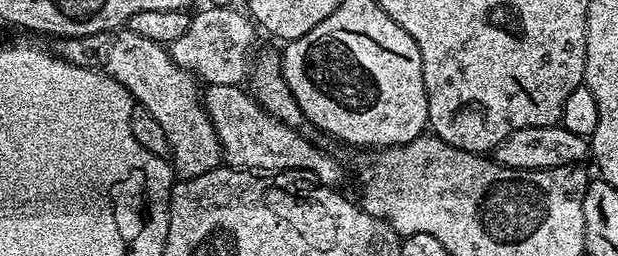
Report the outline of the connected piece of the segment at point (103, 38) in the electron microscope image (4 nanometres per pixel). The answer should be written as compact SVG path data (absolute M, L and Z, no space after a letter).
M129 29L72 35L59 38L57 43L59 59L66 59L72 65L90 67L101 75L112 77L112 81L120 81L120 85L124 85L124 89L128 89L134 98L135 104L148 109L148 113L156 117L156 122L168 136L168 159L179 180L200 177L200 173L223 166L222 146L202 103L203 92L199 80L190 72L180 69L163 44L148 41L148 37L140 37L140 33L132 33Z

